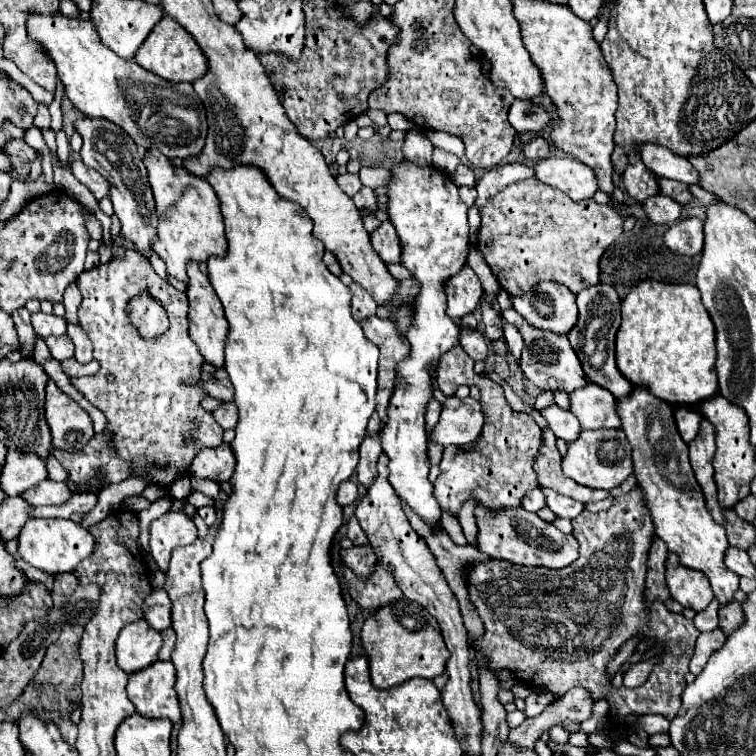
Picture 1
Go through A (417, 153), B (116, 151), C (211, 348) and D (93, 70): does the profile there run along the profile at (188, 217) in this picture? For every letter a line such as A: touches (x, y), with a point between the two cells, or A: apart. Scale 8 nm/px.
A: apart
B: touches (153, 199)
C: touches (186, 268)
D: touches (160, 152)

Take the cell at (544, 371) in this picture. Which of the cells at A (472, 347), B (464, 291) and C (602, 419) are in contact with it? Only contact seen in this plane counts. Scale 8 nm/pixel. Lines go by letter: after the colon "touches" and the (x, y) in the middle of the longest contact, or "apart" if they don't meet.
A: apart
B: apart
C: touches (578, 388)

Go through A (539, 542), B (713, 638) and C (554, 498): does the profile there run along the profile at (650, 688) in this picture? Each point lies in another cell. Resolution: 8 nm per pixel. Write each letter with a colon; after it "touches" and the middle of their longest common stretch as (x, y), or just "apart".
A: touches (543, 566)
B: touches (693, 652)
C: touches (577, 515)

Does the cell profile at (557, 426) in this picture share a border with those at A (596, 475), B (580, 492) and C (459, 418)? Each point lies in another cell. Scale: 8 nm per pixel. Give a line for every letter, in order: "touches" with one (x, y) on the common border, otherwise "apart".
A: touches (576, 437)
B: touches (553, 432)
C: apart

